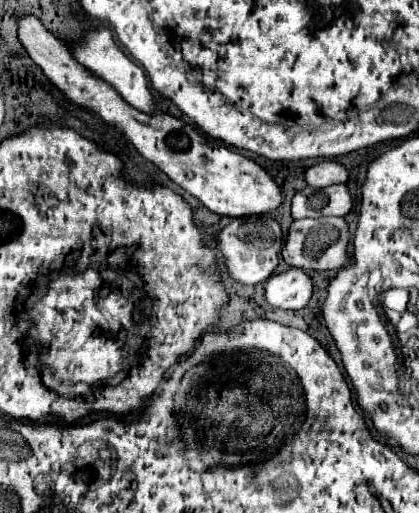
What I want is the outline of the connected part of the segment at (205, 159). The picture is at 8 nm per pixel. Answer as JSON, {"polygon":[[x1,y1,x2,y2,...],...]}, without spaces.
{"polygon":[[22,16,18,20,18,40,26,48,28,56,42,68,46,78,56,88,60,88,68,100,74,100,74,104,82,104,84,108,98,112,98,116,102,116,102,120,106,120,108,124,118,124,118,128,126,132,126,138,146,160,156,164,170,180,196,196,212,212,240,218,264,214,276,210,282,204,280,188,254,160,226,148,224,144,208,140,194,126,186,124,180,118,162,112,154,116,134,112,134,108,118,100,118,94,112,88,106,88,102,80,94,80,94,76,90,76,90,72,86,72,86,68,82,68,70,56,68,48,52,32,48,32,36,16]]}

